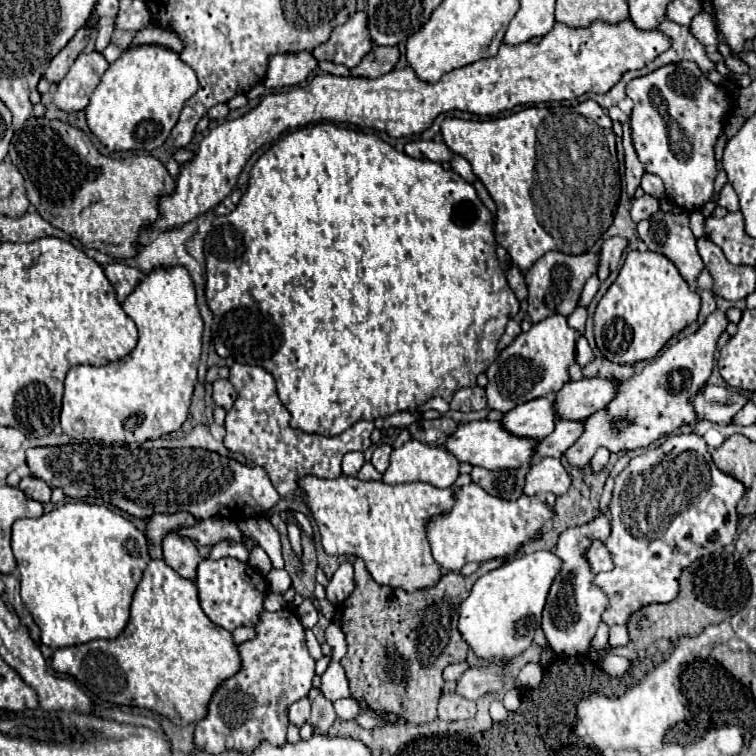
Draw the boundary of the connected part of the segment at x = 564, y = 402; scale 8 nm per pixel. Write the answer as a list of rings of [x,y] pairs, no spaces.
[[[583,378],[577,382],[567,382],[555,394],[555,416],[559,420],[585,420],[599,408],[605,408],[615,396],[613,380]]]

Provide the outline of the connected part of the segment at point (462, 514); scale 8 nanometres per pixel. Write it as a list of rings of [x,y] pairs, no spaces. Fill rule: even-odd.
[[[469,484],[469,486],[455,490],[455,506],[447,516],[437,516],[429,522],[427,538],[429,538],[435,562],[441,568],[445,568],[447,572],[459,572],[465,566],[465,562],[485,562],[485,560],[493,560],[493,558],[507,558],[507,556],[519,552],[521,546],[525,542],[529,542],[551,518],[553,518],[553,510],[537,496],[523,494],[523,496],[519,496],[519,500],[509,502],[509,500],[501,500],[501,498],[487,494],[479,484]]]

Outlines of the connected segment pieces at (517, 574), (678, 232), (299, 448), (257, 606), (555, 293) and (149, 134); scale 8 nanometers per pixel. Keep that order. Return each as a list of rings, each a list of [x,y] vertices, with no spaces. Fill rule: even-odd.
[[[539,550],[509,560],[473,584],[469,596],[459,606],[457,628],[477,658],[489,662],[513,660],[531,646],[551,580],[557,572],[559,558],[553,552]]]
[[[659,210],[655,216],[639,222],[639,238],[647,244],[647,248],[651,252],[659,252],[659,254],[667,256],[675,264],[675,268],[679,270],[679,274],[685,278],[685,282],[689,282],[689,284],[693,284],[699,278],[701,270],[705,268],[699,252],[697,252],[695,236],[693,236],[693,232],[689,228],[689,216],[687,214],[661,212]]]
[[[235,362],[229,368],[229,382],[237,390],[237,400],[225,416],[225,448],[231,452],[239,452],[251,466],[261,466],[267,476],[271,478],[279,496],[297,494],[303,496],[299,488],[299,480],[303,476],[317,476],[317,478],[339,478],[341,460],[347,452],[353,450],[367,450],[371,446],[371,432],[373,422],[359,420],[349,426],[345,432],[337,436],[321,436],[321,434],[307,434],[297,428],[291,428],[291,414],[281,404],[275,378],[261,366],[247,366]]]
[[[205,558],[199,562],[197,570],[197,588],[203,612],[221,628],[233,632],[239,626],[255,626],[259,622],[259,614],[263,612],[263,600],[267,596],[265,578],[251,570],[247,564],[235,558],[211,560]]]
[[[547,252],[547,256],[539,258],[533,264],[533,268],[525,274],[527,288],[529,288],[527,304],[529,304],[531,320],[539,322],[539,320],[553,316],[555,312],[563,312],[565,316],[569,316],[579,304],[581,290],[587,278],[591,278],[597,272],[597,264],[599,264],[597,252],[585,252],[579,256],[563,254],[563,252]]]
[[[137,46],[129,48],[103,74],[85,108],[89,130],[109,152],[159,148],[177,124],[185,102],[197,92],[195,72],[169,48]]]

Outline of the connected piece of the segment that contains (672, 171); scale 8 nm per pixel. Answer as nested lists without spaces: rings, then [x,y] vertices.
[[[691,62],[667,64],[647,76],[631,80],[631,84],[627,84],[627,96],[635,102],[631,112],[631,132],[633,146],[645,172],[657,174],[665,182],[665,192],[675,206],[681,206],[687,212],[701,210],[715,194],[715,144],[723,130],[723,122],[733,112],[731,96],[721,86],[709,82],[707,76],[697,68],[697,64]]]

